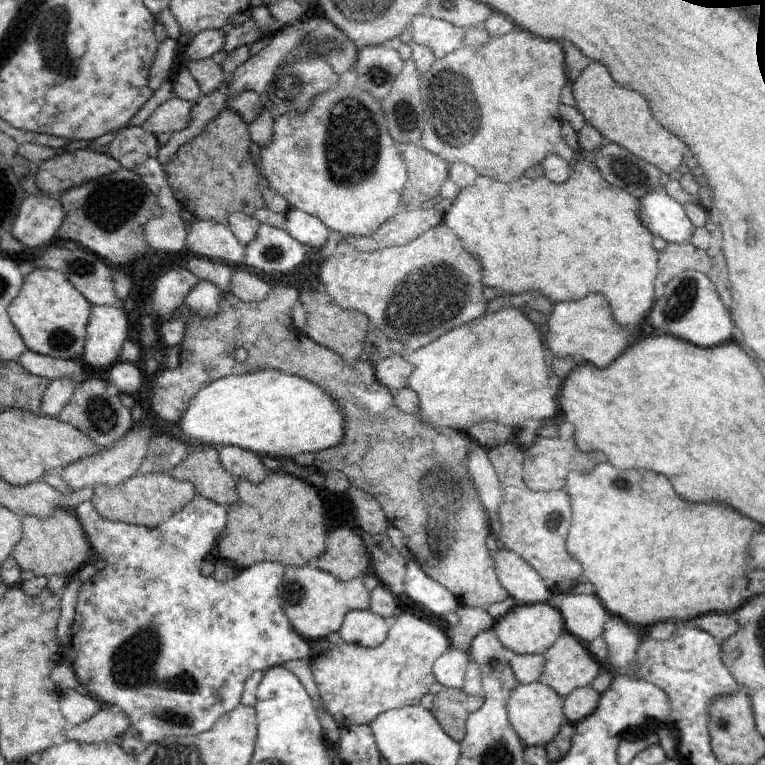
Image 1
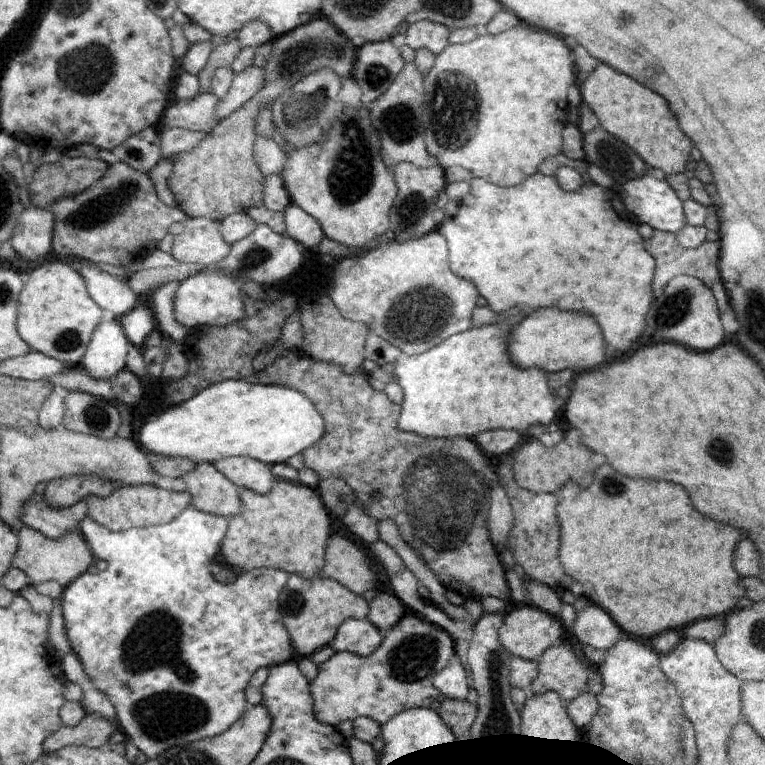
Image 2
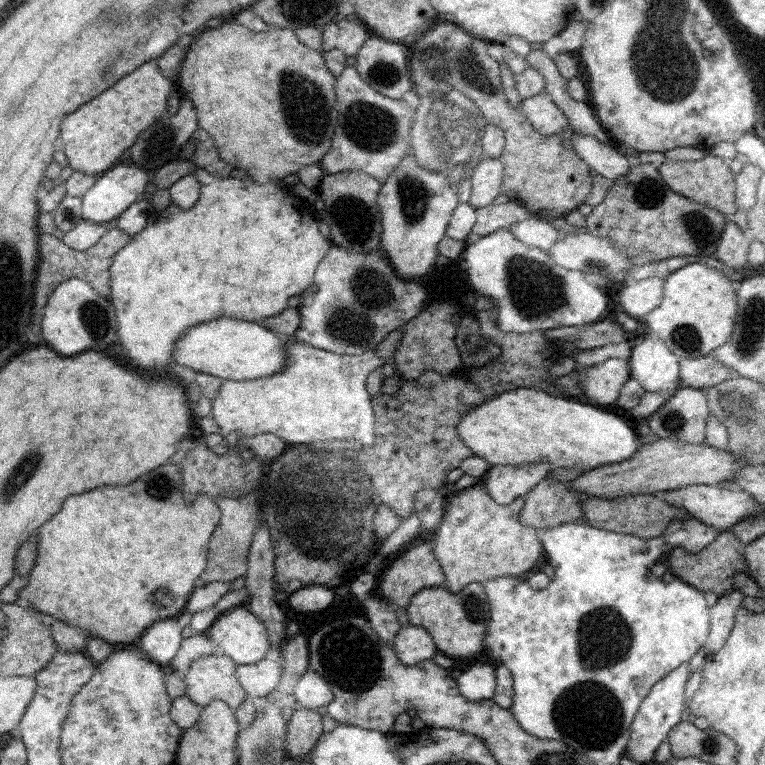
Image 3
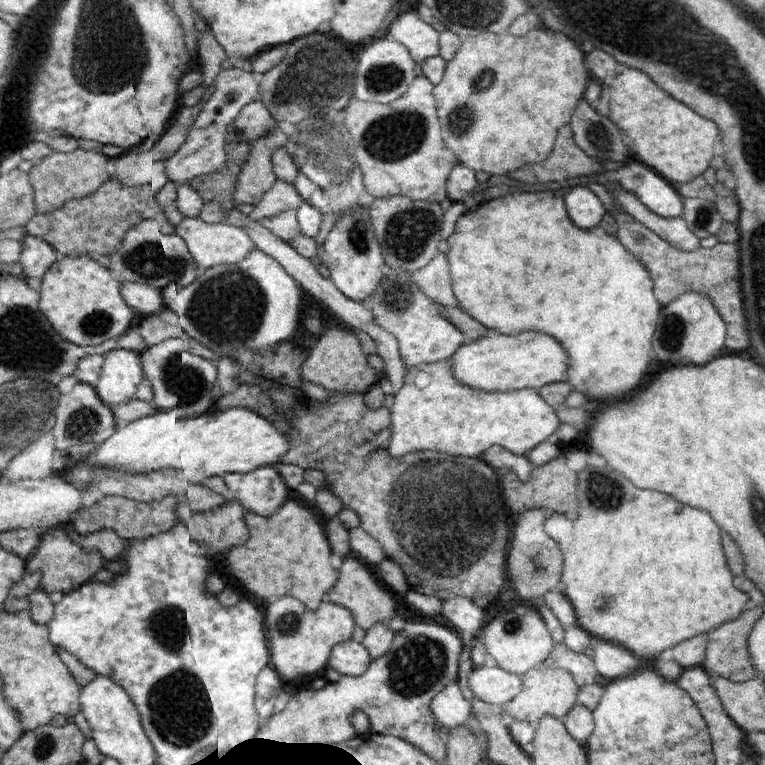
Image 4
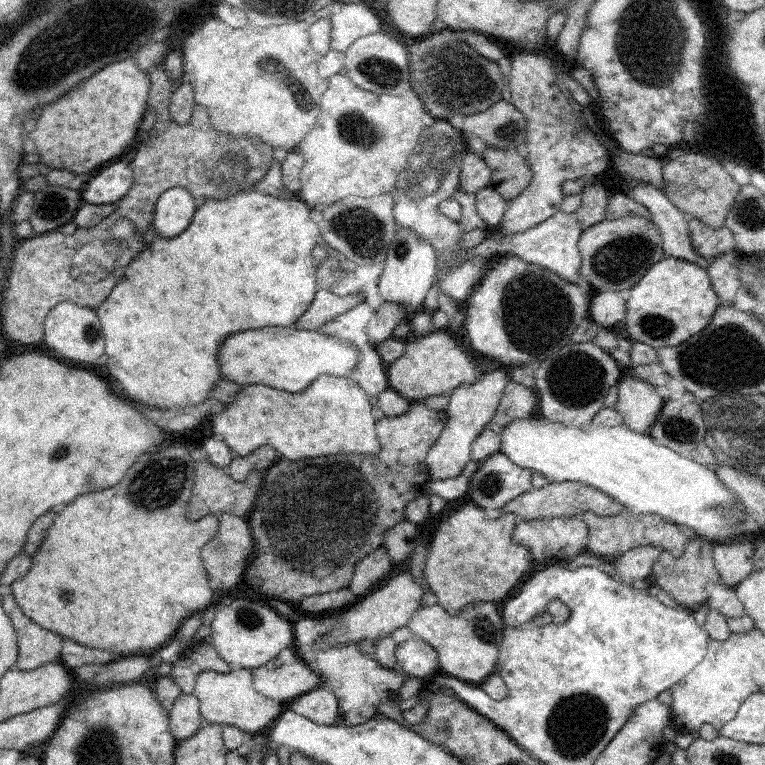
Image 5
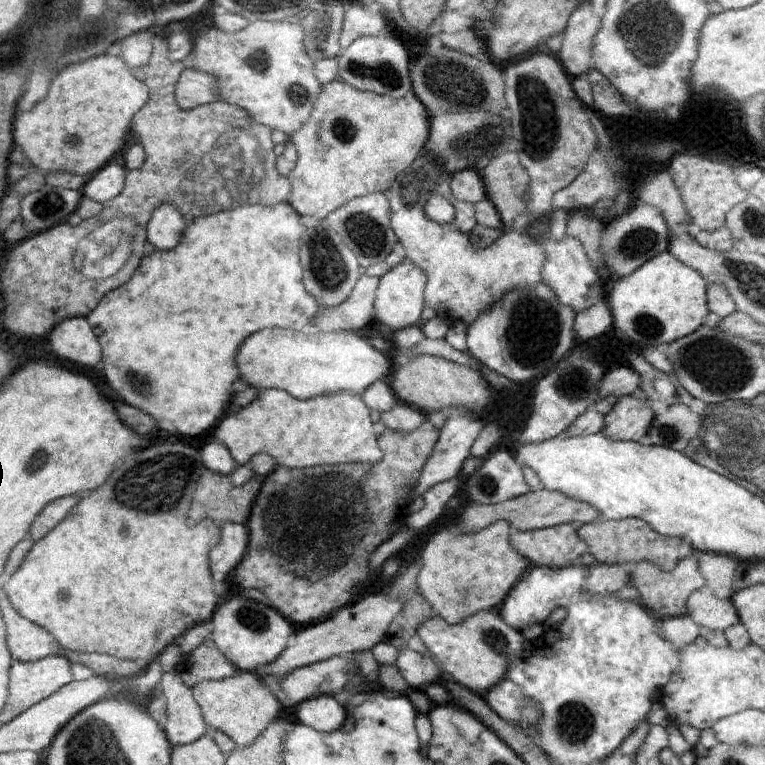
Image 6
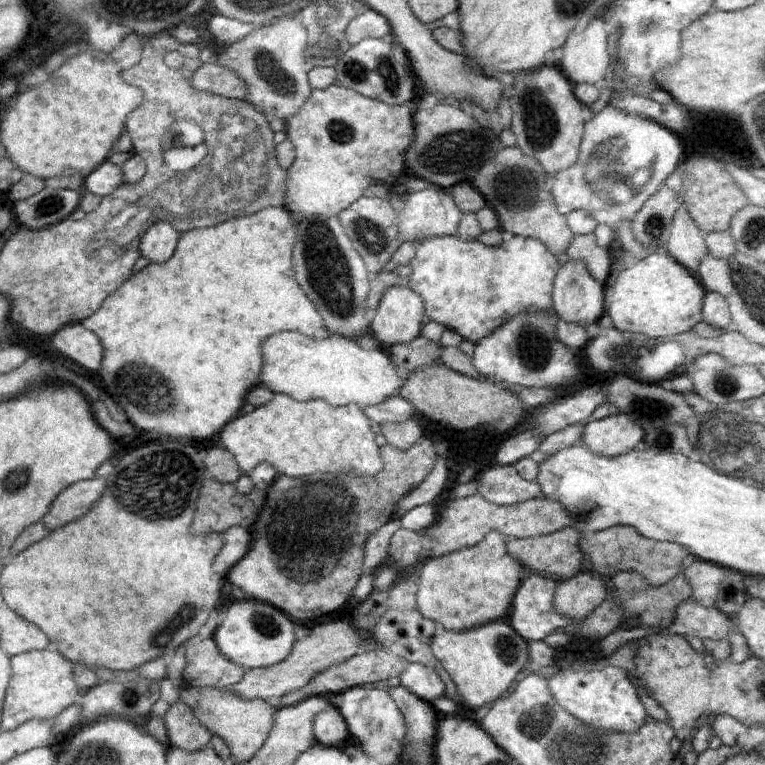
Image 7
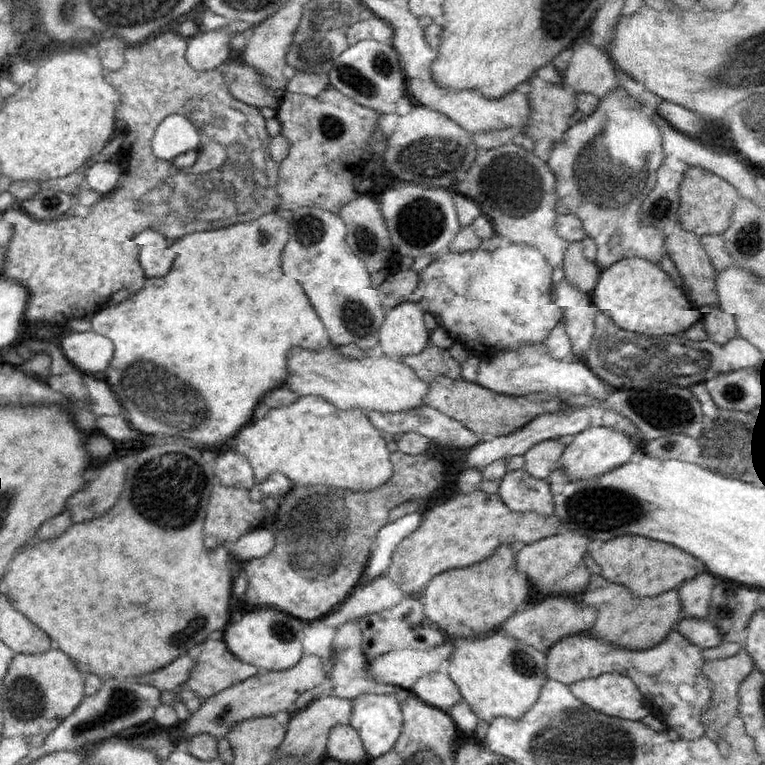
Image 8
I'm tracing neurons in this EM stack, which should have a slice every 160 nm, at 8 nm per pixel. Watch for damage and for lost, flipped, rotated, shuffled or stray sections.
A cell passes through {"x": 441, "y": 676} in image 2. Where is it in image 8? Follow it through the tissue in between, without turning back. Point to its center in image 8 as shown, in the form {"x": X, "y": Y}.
{"x": 345, "y": 745}

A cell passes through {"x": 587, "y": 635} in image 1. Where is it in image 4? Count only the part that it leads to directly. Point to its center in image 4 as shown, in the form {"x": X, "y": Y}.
{"x": 610, "y": 662}

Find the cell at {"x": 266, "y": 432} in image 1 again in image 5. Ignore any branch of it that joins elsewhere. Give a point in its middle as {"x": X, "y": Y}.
{"x": 647, "y": 477}

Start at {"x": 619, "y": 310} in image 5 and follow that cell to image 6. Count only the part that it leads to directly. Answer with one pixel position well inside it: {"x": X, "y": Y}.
{"x": 589, "y": 324}

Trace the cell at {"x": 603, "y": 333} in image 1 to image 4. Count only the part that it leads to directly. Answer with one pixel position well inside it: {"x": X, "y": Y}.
{"x": 504, "y": 363}

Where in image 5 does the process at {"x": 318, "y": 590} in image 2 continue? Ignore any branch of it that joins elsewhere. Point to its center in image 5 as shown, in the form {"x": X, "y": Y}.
{"x": 469, "y": 646}

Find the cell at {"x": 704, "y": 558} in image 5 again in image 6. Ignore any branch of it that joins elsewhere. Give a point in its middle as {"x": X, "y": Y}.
{"x": 667, "y": 594}

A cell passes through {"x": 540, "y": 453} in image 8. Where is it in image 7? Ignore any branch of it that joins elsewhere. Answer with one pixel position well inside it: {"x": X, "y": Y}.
{"x": 572, "y": 435}

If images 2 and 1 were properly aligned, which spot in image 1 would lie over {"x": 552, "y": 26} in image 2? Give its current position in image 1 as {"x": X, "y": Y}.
{"x": 552, "y": 26}

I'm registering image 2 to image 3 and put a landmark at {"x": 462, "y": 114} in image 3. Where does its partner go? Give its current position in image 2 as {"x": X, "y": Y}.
{"x": 302, "y": 114}

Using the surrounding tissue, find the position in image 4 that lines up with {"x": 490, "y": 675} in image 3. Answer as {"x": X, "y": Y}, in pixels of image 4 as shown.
{"x": 275, "y": 681}

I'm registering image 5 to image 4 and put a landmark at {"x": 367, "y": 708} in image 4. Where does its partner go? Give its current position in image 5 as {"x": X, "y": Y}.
{"x": 398, "y": 702}

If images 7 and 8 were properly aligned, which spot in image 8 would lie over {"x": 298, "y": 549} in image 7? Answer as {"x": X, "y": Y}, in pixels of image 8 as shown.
{"x": 304, "y": 550}

